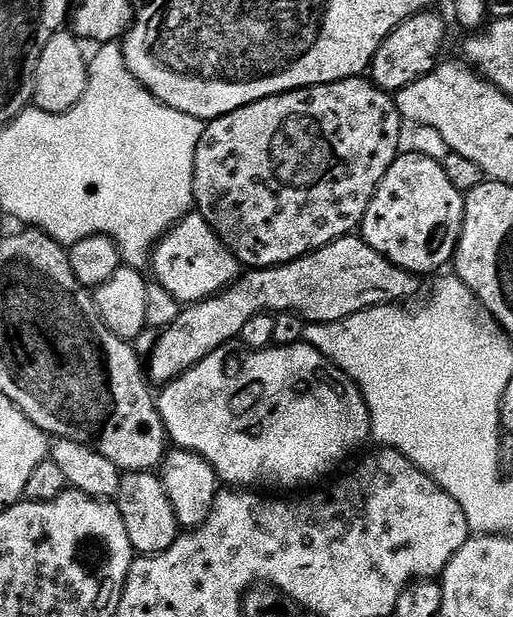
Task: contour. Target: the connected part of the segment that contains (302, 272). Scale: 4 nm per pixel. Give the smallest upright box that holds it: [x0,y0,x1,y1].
[149,234,420,385]

